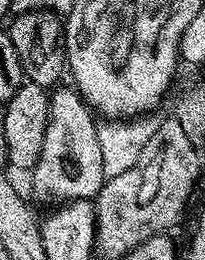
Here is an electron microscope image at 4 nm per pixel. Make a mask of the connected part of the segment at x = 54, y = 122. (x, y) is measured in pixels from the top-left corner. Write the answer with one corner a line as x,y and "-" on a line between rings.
58,86
50,94
43,152
31,172
33,191
41,200
62,203
96,198
106,181
97,135
98,124
89,104
72,86

